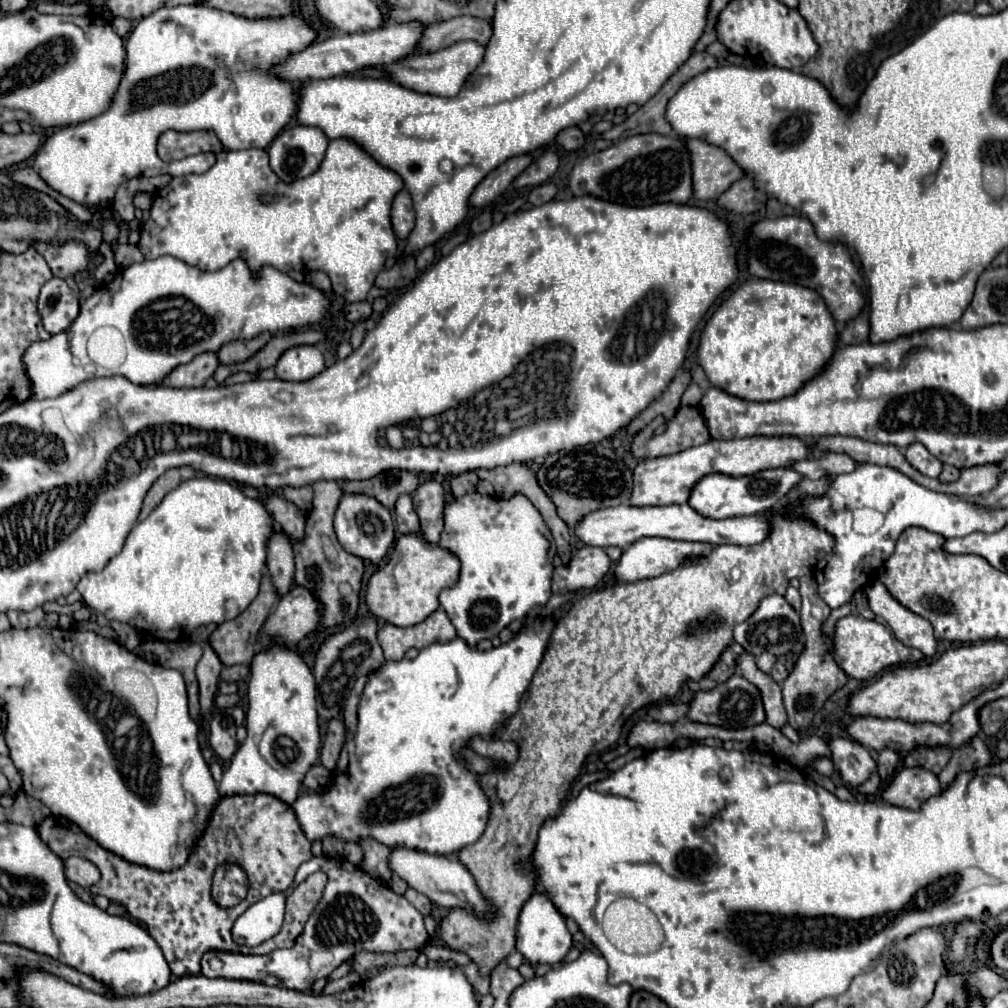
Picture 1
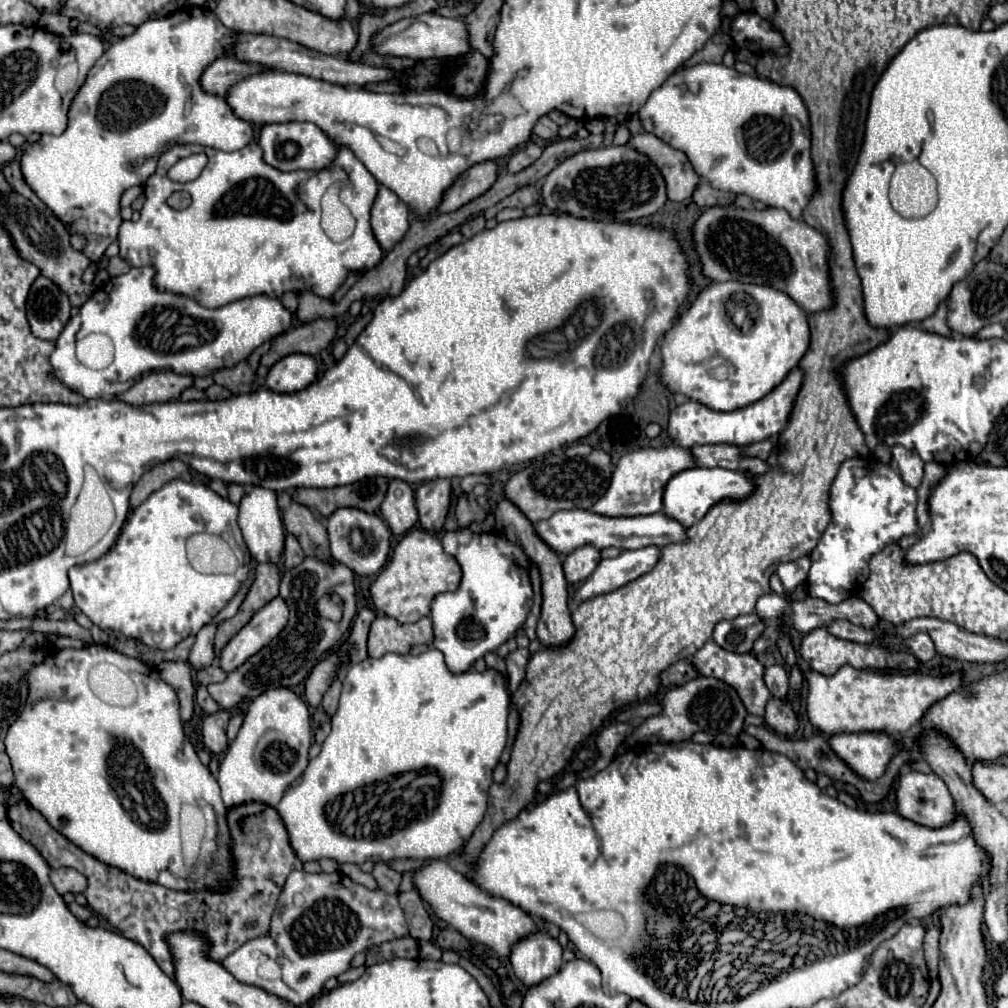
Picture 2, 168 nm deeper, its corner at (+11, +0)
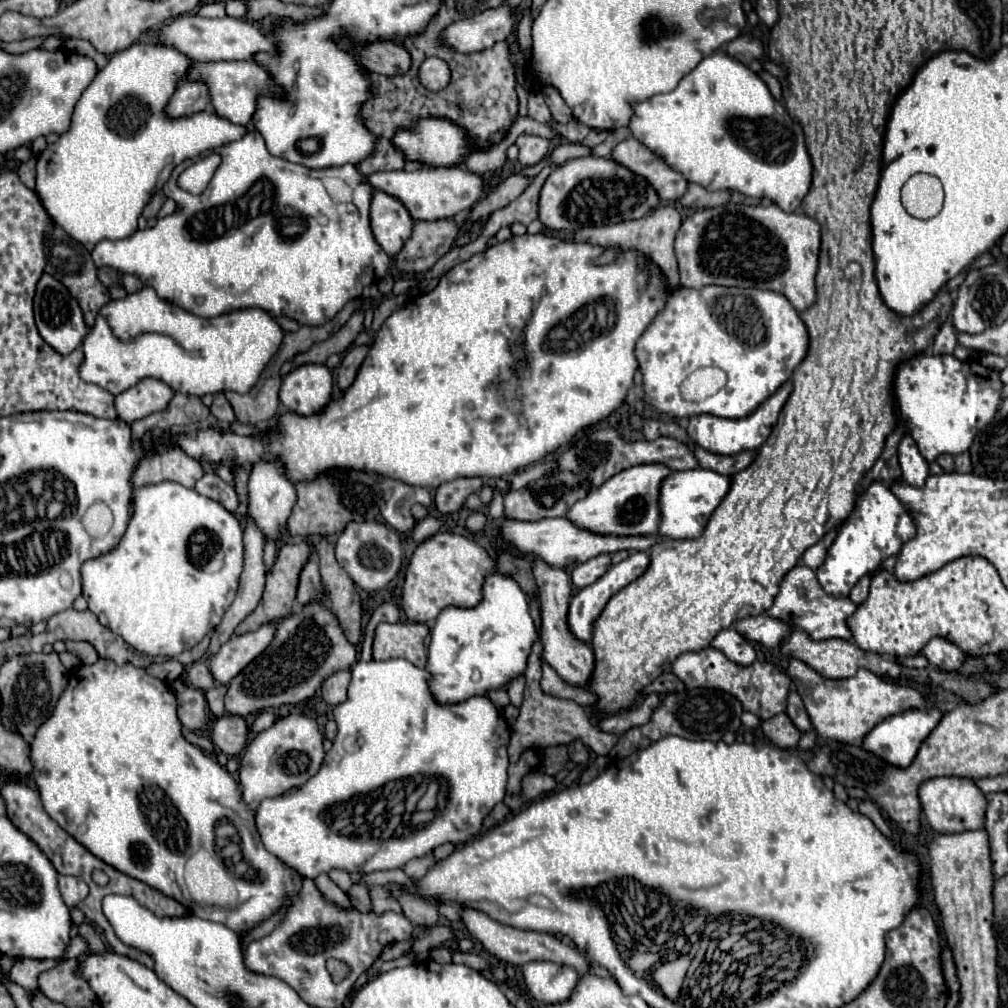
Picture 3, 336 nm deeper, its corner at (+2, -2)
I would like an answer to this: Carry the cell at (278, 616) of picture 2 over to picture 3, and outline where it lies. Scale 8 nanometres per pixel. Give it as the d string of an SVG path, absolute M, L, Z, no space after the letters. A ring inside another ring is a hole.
M266 622L258 630L232 636L220 652L210 658L210 670L220 684L228 684L238 672L242 672L266 646L276 638L276 622Z

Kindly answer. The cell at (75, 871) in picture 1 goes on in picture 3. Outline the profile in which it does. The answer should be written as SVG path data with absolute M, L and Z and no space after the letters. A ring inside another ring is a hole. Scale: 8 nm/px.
M60 876L58 878L58 888L60 888L60 894L62 894L66 906L70 906L70 908L80 904L88 894L86 882L78 876Z

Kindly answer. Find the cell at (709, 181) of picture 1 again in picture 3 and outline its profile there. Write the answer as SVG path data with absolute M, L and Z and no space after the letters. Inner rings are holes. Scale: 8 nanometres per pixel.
M636 138L620 142L614 148L612 158L624 166L630 166L636 174L642 174L658 190L658 194L662 194L662 200L676 202L688 190L688 180Z

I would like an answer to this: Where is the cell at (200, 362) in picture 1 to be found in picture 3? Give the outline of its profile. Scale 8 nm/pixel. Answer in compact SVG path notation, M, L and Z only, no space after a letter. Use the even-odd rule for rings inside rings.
M144 378L130 390L116 396L116 412L122 420L132 424L144 416L160 412L172 400L176 392L162 380Z

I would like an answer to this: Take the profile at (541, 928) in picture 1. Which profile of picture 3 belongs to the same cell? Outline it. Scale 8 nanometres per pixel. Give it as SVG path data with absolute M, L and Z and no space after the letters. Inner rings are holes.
M528 962L522 966L528 992L544 1002L564 1002L578 982L578 972L572 966L556 962Z

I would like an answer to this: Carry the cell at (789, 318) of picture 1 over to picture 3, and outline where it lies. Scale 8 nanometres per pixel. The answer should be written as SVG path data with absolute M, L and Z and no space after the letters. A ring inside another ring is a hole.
M704 286L698 290L680 288L672 294L664 310L654 318L654 322L646 328L642 338L636 344L636 356L640 362L642 382L646 402L656 406L660 412L688 418L690 414L718 414L720 418L744 418L752 414L774 390L778 390L794 372L794 368L804 360L808 352L810 336L808 330L796 312L796 308L788 302L784 294L760 288L726 288L726 286ZM718 366L726 370L728 384L726 390L702 400L688 402L680 394L682 382L698 368Z

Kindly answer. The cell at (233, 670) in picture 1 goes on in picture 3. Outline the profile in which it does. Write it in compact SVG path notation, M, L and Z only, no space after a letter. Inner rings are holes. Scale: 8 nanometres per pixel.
M202 660L196 662L196 664L192 664L192 666L184 672L184 680L186 680L188 684L192 684L194 688L198 688L198 690L210 690L210 688L216 686L216 680L214 680L210 668L208 668L206 662L202 662Z

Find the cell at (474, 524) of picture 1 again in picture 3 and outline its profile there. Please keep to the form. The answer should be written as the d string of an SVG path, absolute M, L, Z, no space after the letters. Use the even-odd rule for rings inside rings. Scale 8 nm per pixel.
M496 570L484 578L480 604L472 608L446 606L434 624L426 670L432 674L430 688L438 702L462 702L470 694L486 694L488 688L504 686L510 678L524 672L526 658L536 640L528 596L514 576Z

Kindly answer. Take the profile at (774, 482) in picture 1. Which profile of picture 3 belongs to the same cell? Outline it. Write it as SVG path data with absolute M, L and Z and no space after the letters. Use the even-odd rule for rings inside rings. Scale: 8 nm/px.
M704 468L670 474L666 482L662 482L662 494L660 494L662 524L658 532L666 538L698 538L704 532L704 524L710 518L710 514L728 494L730 484L732 484L730 476Z

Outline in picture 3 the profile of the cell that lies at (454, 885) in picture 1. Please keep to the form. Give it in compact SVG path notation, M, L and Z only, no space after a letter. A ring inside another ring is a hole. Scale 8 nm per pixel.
M464 906L460 910L460 918L464 922L464 926L468 928L468 932L482 942L482 946L494 954L496 958L512 964L512 966L522 966L526 962L532 962L532 960L550 960L550 962L558 962L558 964L568 964L568 966L574 966L578 972L582 970L588 970L588 962L586 958L576 952L574 948L570 946L564 946L556 936L552 934L546 934L546 932L534 932L534 930L520 930L520 928L514 928L514 926L506 926L506 924L500 924L496 922L494 918L490 918L486 912L480 912L480 910L474 910L474 908L468 908Z

